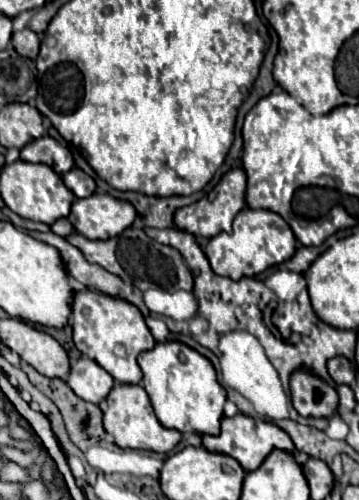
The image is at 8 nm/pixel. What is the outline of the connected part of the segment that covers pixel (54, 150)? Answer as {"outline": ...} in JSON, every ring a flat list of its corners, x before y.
{"outline":[[42,136,42,138,36,138,30,144,26,144,20,150,20,160,48,164,60,176,74,166,74,158,72,158,70,150,66,146,62,146,62,144,58,144,50,136]]}

